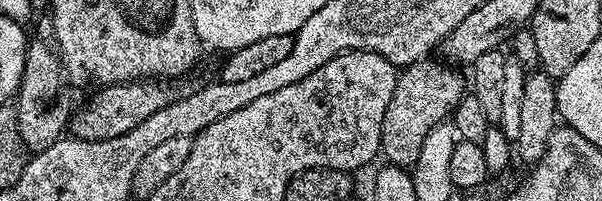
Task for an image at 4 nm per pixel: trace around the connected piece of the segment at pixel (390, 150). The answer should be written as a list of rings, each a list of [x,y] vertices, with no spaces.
[[[442,61],[430,62],[413,63],[410,67],[401,68],[396,89],[392,89],[392,101],[388,101],[382,122],[380,155],[387,164],[413,168],[416,157],[420,157],[420,145],[424,145],[424,137],[428,137],[434,126],[443,122],[463,95],[467,94],[468,83],[463,72],[462,75],[458,72],[461,70]]]

